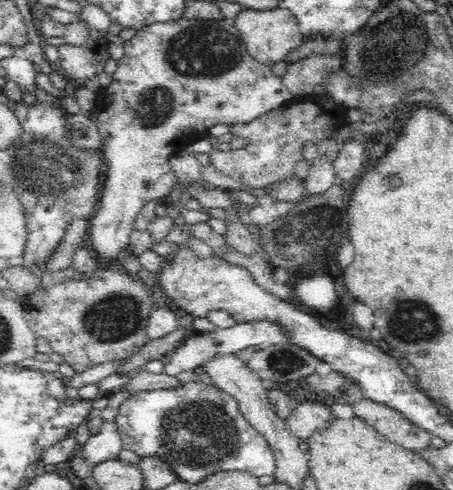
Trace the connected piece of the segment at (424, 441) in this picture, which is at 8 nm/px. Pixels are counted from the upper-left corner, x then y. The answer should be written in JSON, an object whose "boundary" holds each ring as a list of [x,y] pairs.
{"boundary":[[[367,399],[350,405],[353,407],[354,417],[364,420],[373,430],[402,449],[419,453],[431,447],[434,436],[421,427],[416,427],[399,411]]]}

